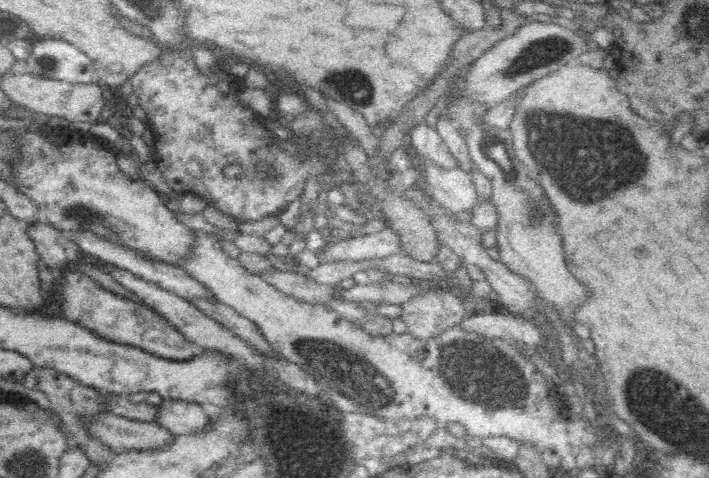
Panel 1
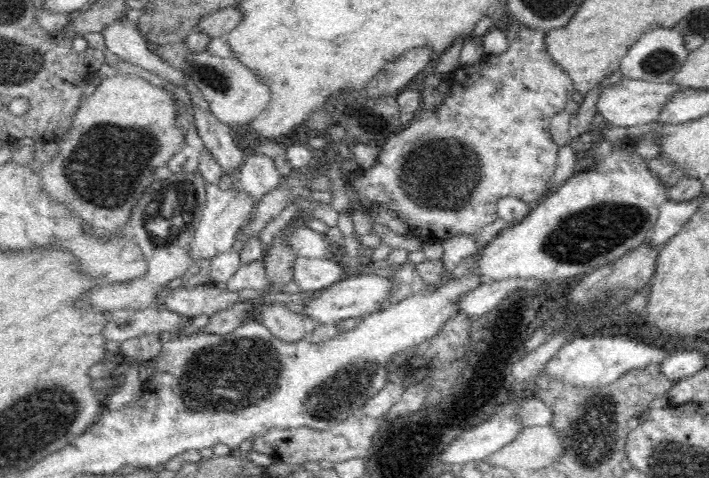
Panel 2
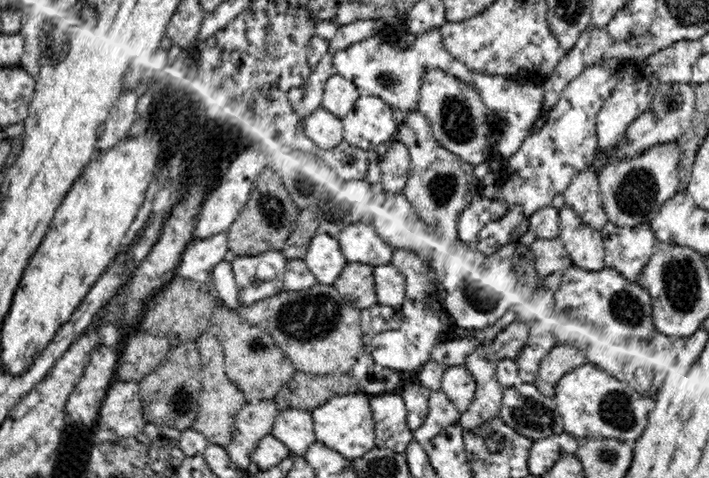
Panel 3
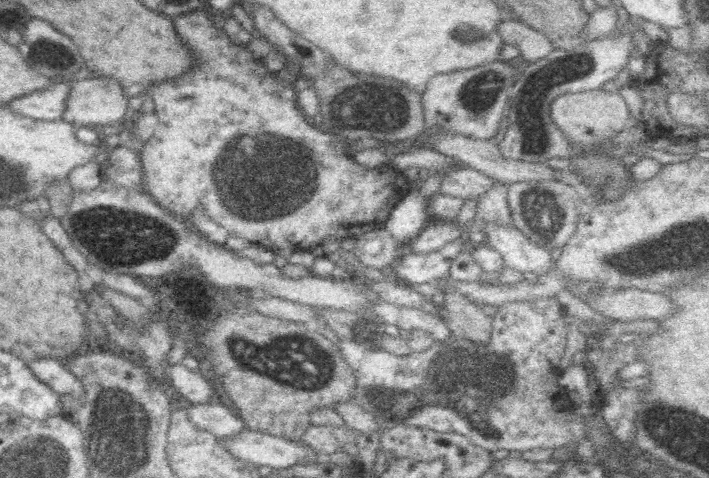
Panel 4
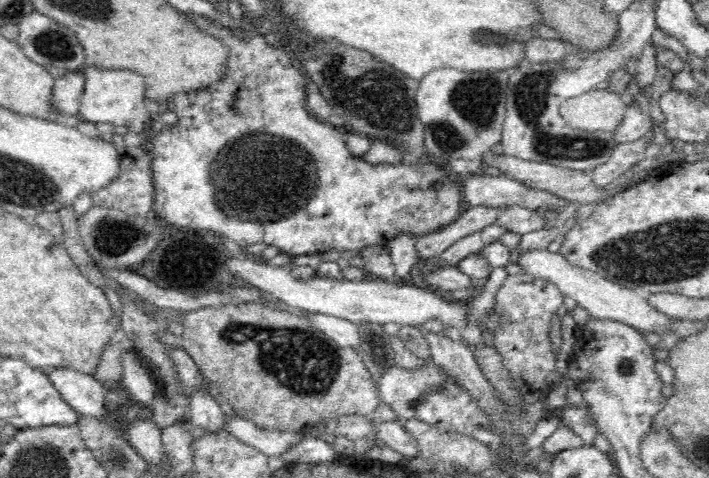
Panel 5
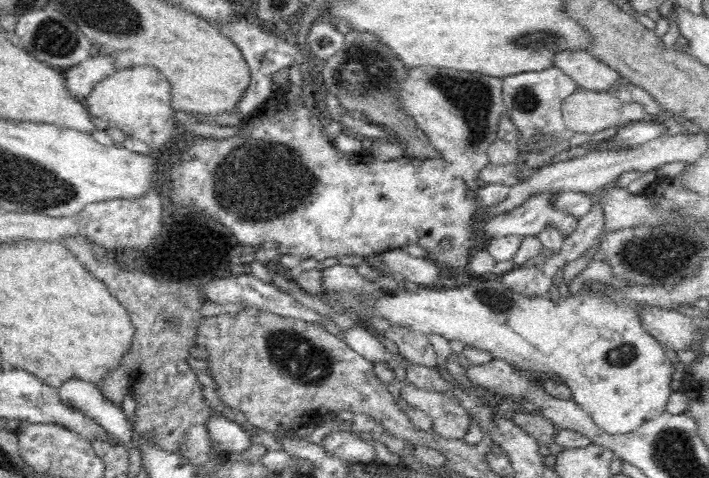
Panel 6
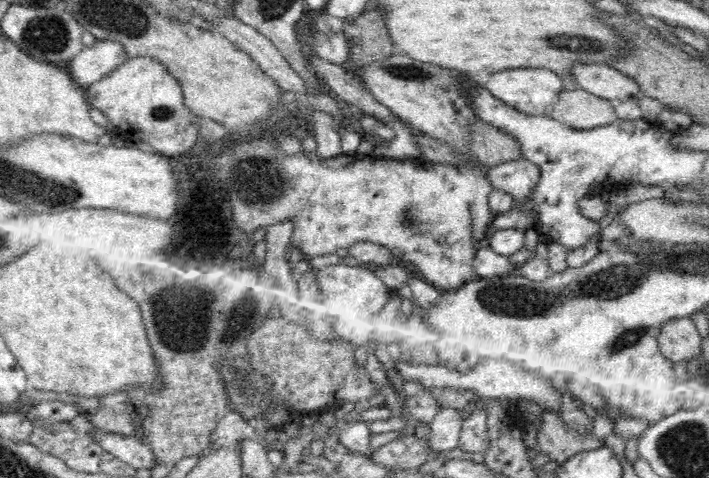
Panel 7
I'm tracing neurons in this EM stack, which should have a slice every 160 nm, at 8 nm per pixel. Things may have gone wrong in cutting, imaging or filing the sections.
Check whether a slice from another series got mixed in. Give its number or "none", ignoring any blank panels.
3

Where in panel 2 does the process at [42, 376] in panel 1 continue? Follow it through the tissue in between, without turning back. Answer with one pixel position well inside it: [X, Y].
[592, 422]

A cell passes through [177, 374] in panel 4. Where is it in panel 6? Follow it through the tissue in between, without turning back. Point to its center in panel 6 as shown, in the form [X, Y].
[233, 438]

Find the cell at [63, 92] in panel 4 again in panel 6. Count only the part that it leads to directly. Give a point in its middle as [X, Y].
[81, 79]

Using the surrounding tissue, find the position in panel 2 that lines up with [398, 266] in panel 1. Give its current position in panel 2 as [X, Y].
[310, 266]

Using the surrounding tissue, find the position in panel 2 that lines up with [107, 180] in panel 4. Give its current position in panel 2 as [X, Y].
[601, 180]

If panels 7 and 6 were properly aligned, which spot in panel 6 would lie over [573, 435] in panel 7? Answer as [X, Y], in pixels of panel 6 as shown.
[567, 434]

